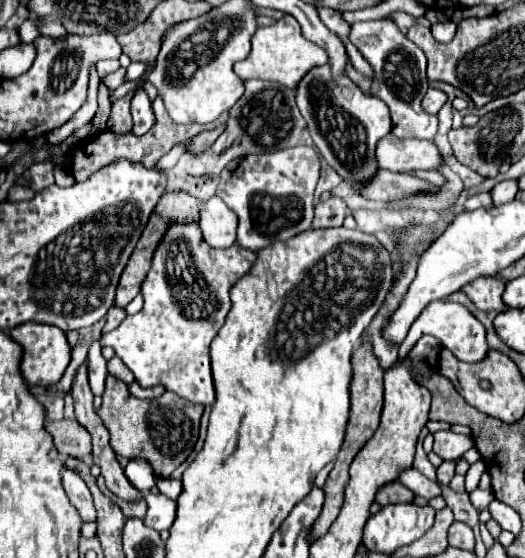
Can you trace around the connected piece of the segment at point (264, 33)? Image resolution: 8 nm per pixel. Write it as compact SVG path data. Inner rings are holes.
M284 16L282 20L278 20L276 24L268 26L268 28L258 28L254 38L252 38L252 52L246 60L234 64L234 72L242 78L242 80L270 80L270 82L278 82L284 84L288 88L296 88L298 80L302 80L302 76L306 76L306 72L310 72L310 68L318 68L322 64L328 64L328 56L326 50L308 42L302 32L300 32L300 24L296 22L294 16Z

